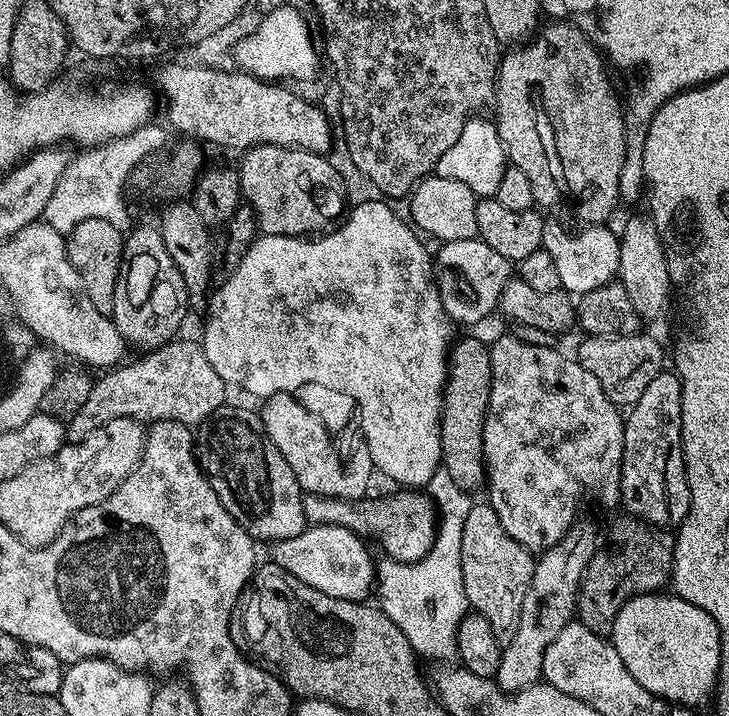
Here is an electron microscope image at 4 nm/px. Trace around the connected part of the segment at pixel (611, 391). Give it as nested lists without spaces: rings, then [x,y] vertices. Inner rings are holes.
[[[637,334],[632,336],[589,336],[585,335],[580,344],[578,359],[580,365],[598,382],[602,382],[602,390],[618,406],[631,406],[642,398],[642,390],[654,382],[658,373],[665,371],[664,352],[660,344],[652,336]]]

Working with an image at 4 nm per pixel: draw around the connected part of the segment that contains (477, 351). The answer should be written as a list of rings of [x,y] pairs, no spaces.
[[[464,336],[453,343],[448,354],[448,381],[444,383],[444,401],[440,411],[440,459],[443,471],[458,482],[462,491],[472,494],[475,488],[483,489],[486,484],[484,474],[484,419],[488,413],[490,402],[490,382],[492,381],[492,367],[490,366],[491,347],[483,344],[476,336]]]

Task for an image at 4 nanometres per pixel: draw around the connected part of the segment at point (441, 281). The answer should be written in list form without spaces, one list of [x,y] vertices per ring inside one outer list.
[[[479,238],[449,240],[437,248],[440,249],[434,252],[434,275],[446,314],[457,325],[482,323],[491,312],[497,311],[502,290],[514,276],[513,261],[498,254],[498,250],[490,250]]]

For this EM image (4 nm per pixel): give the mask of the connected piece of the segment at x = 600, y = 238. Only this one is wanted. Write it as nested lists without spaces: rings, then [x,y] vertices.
[[[548,222],[544,225],[542,247],[550,254],[550,258],[554,258],[560,287],[569,294],[583,294],[611,284],[620,270],[620,246],[606,226],[584,226],[579,230],[581,232],[577,236],[571,236],[560,224]]]

